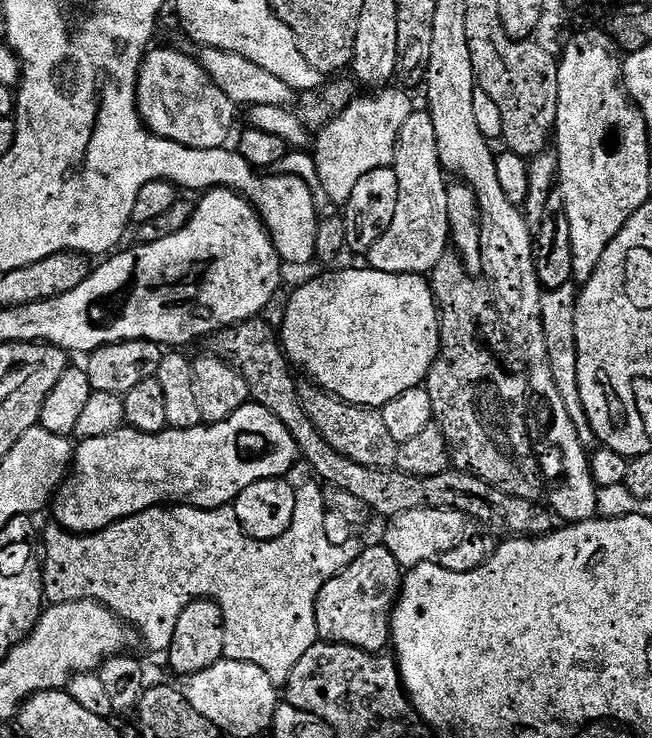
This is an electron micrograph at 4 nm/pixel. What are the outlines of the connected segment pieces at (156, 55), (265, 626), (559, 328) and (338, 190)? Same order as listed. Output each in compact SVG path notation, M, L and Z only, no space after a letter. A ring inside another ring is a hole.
M153 47L144 55L144 60L140 63L140 73L138 74L138 82L136 83L136 108L140 112L140 118L148 127L148 130L155 136L161 136L167 140L178 142L187 148L222 148L229 143L228 135L232 132L232 123L236 120L237 105L230 102L230 98L226 98L226 94L222 94L222 90L218 90L218 86L214 86L214 82L210 78L210 74L206 74L206 70L200 64L199 59L195 55L187 56L184 52L179 52L176 48L159 48Z
M319 483L299 485L296 488L296 509L294 518L290 522L290 530L273 540L256 540L252 536L244 533L244 528L238 522L238 514L235 507L225 506L222 508L190 508L187 506L161 506L151 508L145 512L134 514L130 518L120 520L116 524L111 524L109 528L104 528L100 532L89 532L87 534L77 534L67 532L59 524L49 523L48 529L42 532L42 571L44 573L44 599L49 605L65 604L71 600L97 600L99 604L105 604L111 612L116 613L125 624L131 626L137 633L144 635L144 644L152 652L167 653L174 626L178 626L178 614L186 610L195 600L213 600L222 610L224 615L223 632L223 652L224 657L232 661L242 661L260 666L277 686L287 685L290 674L294 666L298 666L298 661L306 650L310 650L318 642L316 634L316 623L314 622L314 610L316 609L316 599L320 593L320 588L330 582L340 571L347 566L362 550L356 538L347 540L345 544L335 544L326 538L324 529L324 494L325 489Z
M575 283L547 289L542 298L542 318L548 343L548 362L552 366L552 375L556 378L556 389L562 402L566 402L566 412L570 414L570 422L574 422L574 430L578 430L582 446L592 450L597 447L598 441L590 426L590 418L586 418L586 406L582 406L582 394L578 390L578 346L574 334L577 295L578 288Z
M400 86L392 87L382 88L371 95L374 96L372 98L358 96L341 114L320 129L315 137L314 159L319 172L319 189L330 201L336 203L336 206L342 206L349 200L358 179L363 175L371 170L392 165L398 134L414 110L411 98L405 93L407 91Z

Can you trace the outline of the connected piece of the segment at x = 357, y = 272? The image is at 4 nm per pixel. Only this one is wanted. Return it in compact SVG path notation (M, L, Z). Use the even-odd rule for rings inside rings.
M367 266L361 268L344 268L341 272L328 272L325 276L316 276L308 280L288 300L284 308L284 321L278 324L280 343L284 346L284 353L297 369L305 368L313 376L315 383L325 392L343 400L346 404L361 404L363 408L382 410L398 394L406 394L406 390L421 387L427 381L430 370L440 353L440 310L436 307L436 299L432 293L432 285L423 275L414 274L386 274Z

